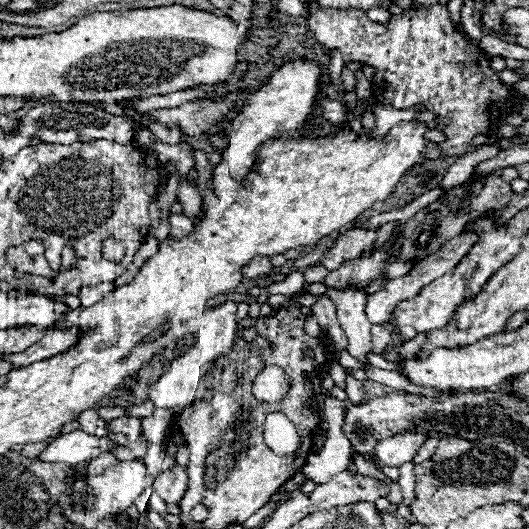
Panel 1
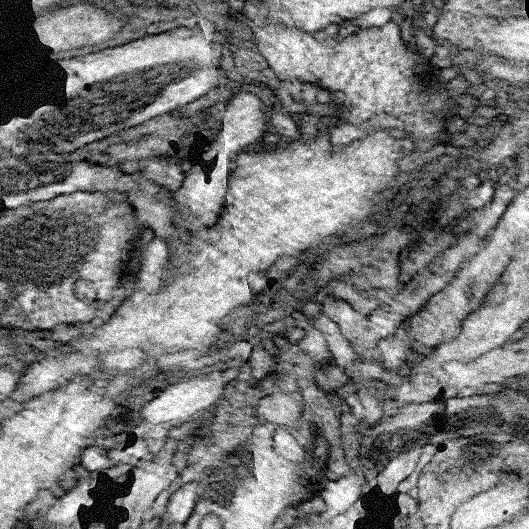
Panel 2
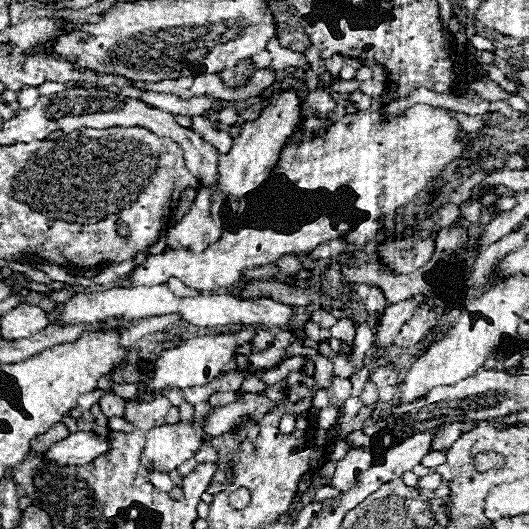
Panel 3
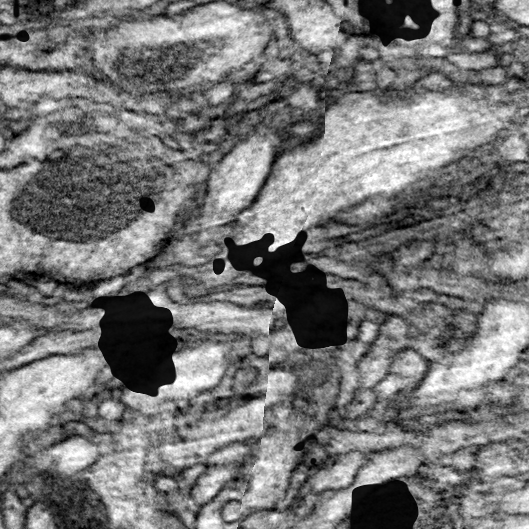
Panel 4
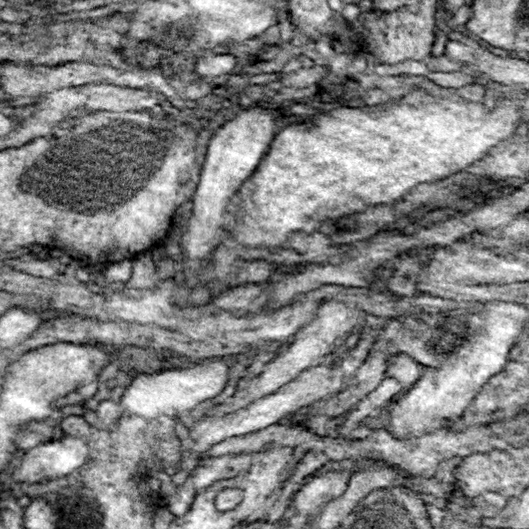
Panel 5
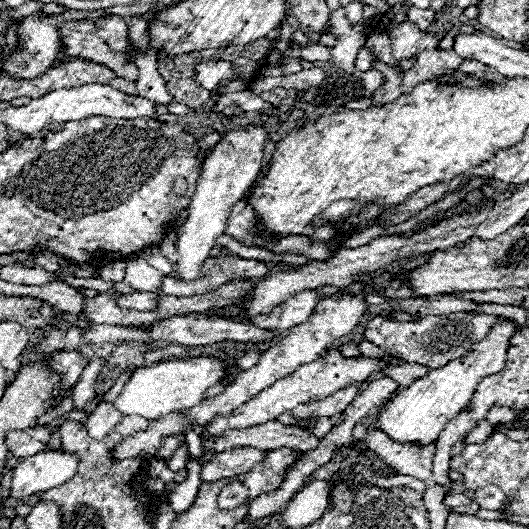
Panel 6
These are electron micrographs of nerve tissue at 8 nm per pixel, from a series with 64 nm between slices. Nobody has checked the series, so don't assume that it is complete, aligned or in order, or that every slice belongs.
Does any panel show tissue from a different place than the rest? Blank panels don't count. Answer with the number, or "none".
none

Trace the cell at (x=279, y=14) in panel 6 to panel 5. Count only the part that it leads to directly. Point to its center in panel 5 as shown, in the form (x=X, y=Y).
(x=226, y=9)

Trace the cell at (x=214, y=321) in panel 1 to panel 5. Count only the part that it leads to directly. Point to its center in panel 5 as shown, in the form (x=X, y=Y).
(x=176, y=391)

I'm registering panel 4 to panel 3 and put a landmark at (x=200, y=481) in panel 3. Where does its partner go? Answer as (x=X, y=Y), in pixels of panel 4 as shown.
(x=210, y=486)

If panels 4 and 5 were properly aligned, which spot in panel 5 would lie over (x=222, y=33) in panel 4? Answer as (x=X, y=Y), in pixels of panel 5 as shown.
(x=225, y=7)

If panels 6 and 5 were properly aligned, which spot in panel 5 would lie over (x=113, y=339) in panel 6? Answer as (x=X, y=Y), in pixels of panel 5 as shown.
(x=117, y=341)

